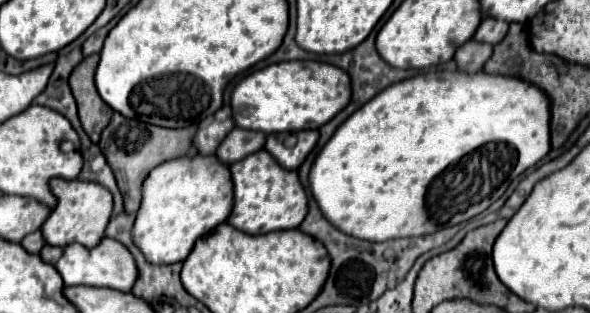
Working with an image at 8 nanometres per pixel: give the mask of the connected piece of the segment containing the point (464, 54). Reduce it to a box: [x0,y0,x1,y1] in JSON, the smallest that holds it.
[454,41,494,71]

